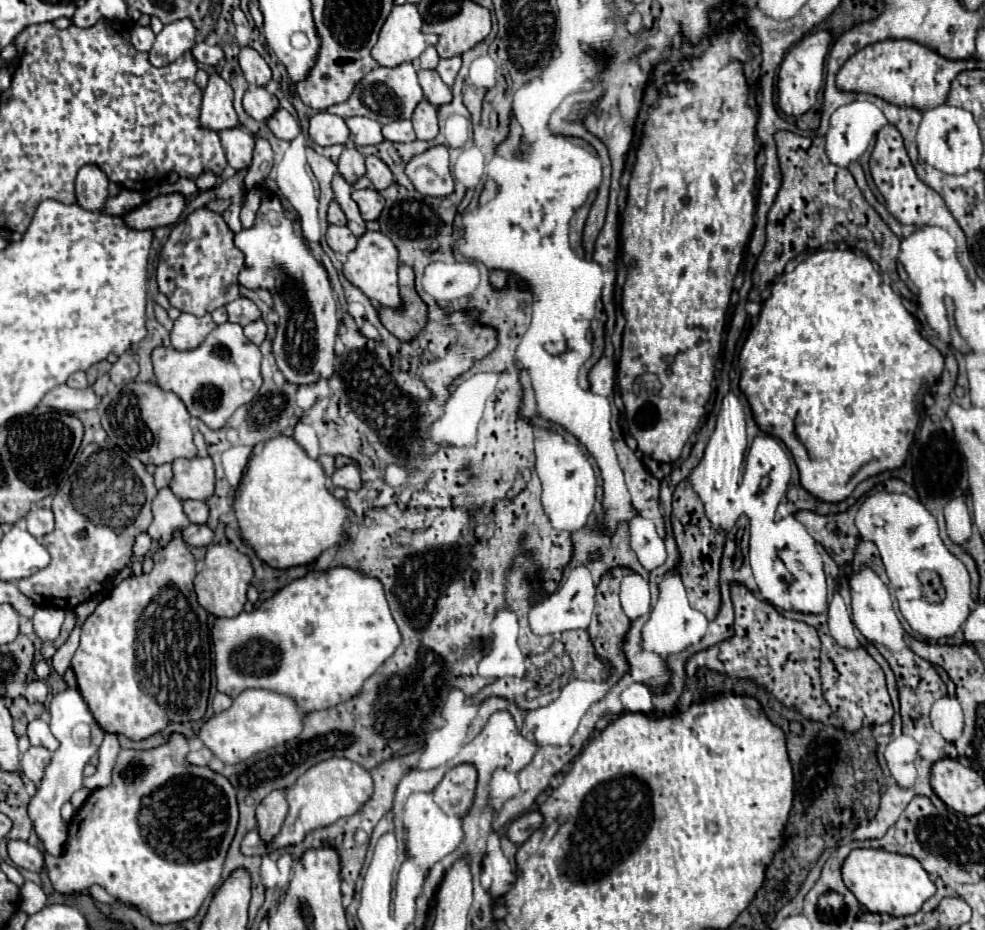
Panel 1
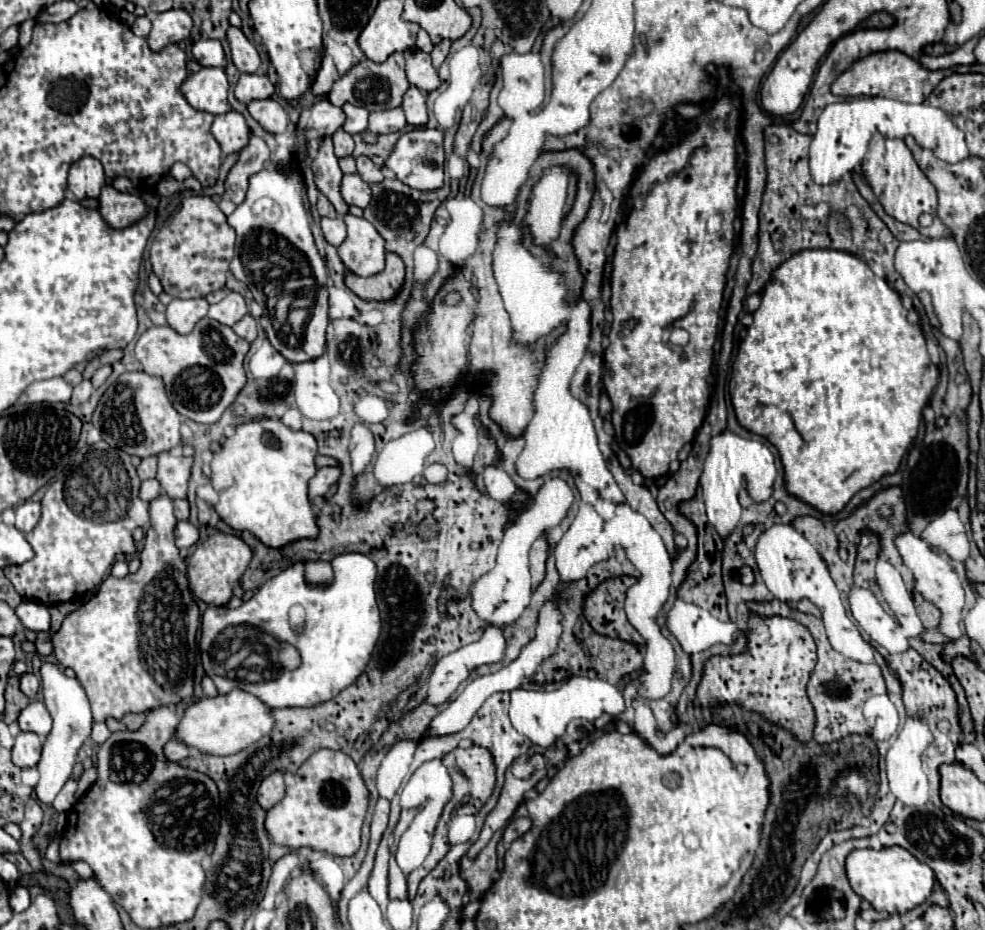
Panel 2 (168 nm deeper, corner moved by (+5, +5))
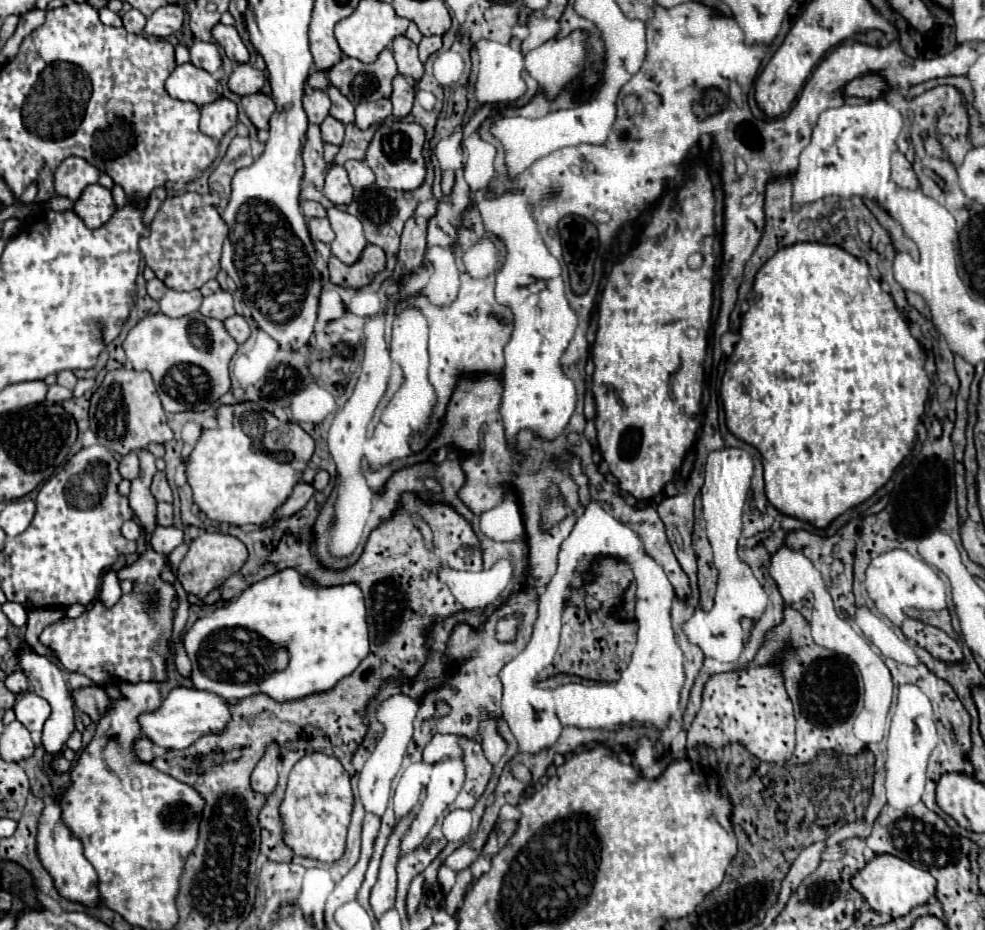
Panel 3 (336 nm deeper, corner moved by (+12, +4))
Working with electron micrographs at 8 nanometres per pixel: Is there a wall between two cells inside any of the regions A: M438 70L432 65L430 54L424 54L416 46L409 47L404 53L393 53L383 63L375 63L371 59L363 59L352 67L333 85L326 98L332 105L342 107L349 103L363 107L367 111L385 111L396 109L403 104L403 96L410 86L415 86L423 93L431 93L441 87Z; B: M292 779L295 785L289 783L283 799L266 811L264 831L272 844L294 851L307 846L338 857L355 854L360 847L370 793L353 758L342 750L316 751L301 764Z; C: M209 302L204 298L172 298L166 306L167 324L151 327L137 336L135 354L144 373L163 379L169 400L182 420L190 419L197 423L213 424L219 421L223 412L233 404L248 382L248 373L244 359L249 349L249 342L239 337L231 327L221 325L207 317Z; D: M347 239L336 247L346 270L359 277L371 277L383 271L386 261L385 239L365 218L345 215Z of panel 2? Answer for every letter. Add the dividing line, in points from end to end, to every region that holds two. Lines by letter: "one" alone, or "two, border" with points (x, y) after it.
A: two, border (402, 53), (405, 63), (405, 74), (410, 85)
B: one
C: two, border (206, 316), (203, 316), (186, 334), (178, 334), (167, 323)
D: one

